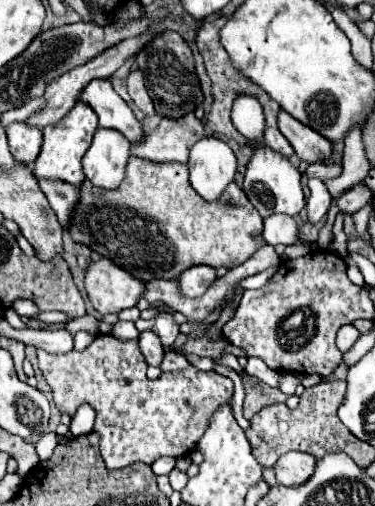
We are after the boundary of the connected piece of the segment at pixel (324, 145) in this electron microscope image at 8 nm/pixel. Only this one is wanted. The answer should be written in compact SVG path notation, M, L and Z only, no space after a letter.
M279 113L279 131L287 137L295 149L295 155L307 163L323 163L333 153L333 145L327 137L303 125L301 121L295 121L295 117L289 113Z

